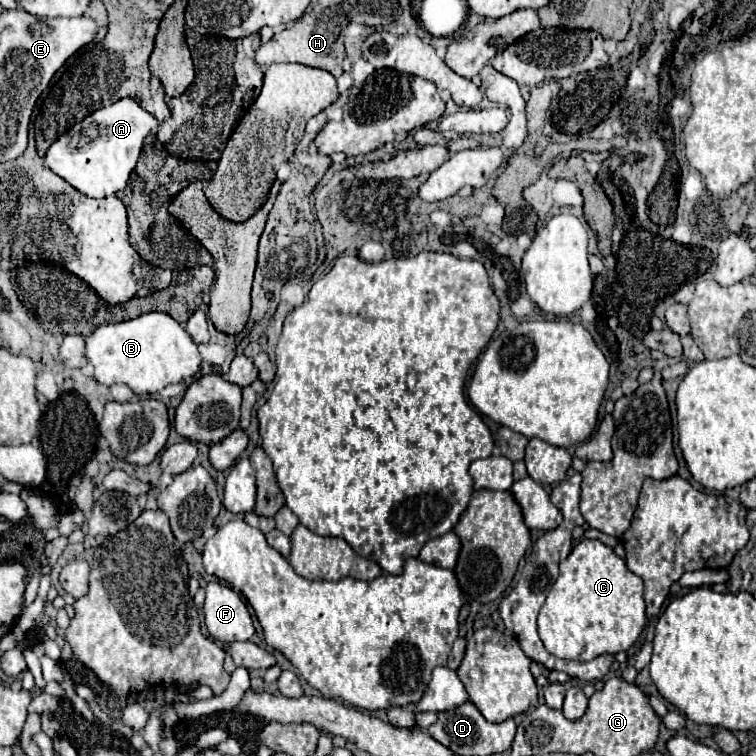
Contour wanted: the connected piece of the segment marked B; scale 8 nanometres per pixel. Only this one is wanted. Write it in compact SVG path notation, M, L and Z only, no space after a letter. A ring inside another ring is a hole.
M147 312L133 320L99 326L85 338L85 356L87 364L83 368L88 370L67 368L57 351L57 378L60 373L60 378L70 378L73 383L86 383L83 380L92 378L105 386L127 384L139 396L161 392L169 384L177 384L185 378L195 376L201 364L197 344L181 328L179 322L175 322L169 314L163 312ZM63 370L65 376L61 376Z

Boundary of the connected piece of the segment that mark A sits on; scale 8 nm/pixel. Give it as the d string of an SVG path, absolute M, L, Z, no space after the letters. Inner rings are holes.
M121 98L111 106L89 114L67 134L61 134L45 154L45 166L89 198L103 198L125 190L145 136L157 128L155 116L143 110L133 98Z

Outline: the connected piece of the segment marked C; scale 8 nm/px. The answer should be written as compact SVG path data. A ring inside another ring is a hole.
M583 538L559 566L559 578L539 612L539 636L553 656L587 662L601 654L629 650L645 622L643 580L625 566L613 548Z

